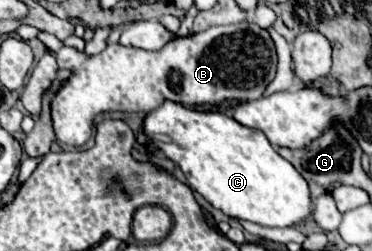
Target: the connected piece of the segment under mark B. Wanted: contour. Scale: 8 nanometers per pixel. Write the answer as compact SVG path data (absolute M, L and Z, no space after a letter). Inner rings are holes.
M244 21L238 25L222 25L222 27L210 27L202 33L194 33L188 37L176 37L168 41L158 51L144 51L136 47L122 47L122 45L108 45L98 55L86 55L84 51L78 51L74 47L62 47L58 53L58 67L64 67L70 71L70 77L62 83L56 97L52 99L52 123L54 133L58 141L80 147L80 143L86 143L92 135L94 117L102 111L142 111L148 113L156 107L160 107L166 99L182 103L186 107L190 105L216 105L226 99L238 99L238 101L250 101L260 99L268 83L276 75L276 49L274 41L268 35L266 29Z

